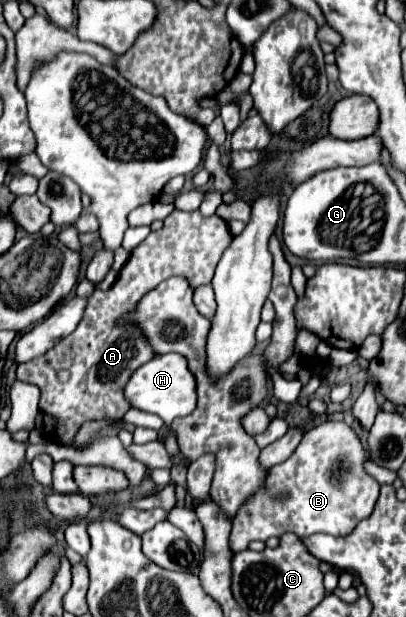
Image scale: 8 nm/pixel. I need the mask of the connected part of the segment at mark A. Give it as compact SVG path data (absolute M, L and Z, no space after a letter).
M173 210L165 218L163 228L151 232L131 252L131 258L119 272L119 280L109 290L93 292L75 332L55 344L47 354L17 366L17 380L39 386L39 408L59 420L55 434L59 442L71 442L79 426L87 420L123 418L129 410L127 398L123 396L127 380L139 366L157 356L139 326L135 322L119 322L119 318L135 312L139 306L137 302L171 276L187 278L193 290L209 284L215 266L231 240L229 226L219 216L205 218L199 210Z

